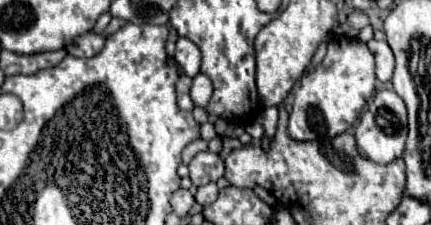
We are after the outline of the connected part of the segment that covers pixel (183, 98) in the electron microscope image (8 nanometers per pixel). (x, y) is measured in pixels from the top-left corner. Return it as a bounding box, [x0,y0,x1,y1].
[176,74,194,110]

